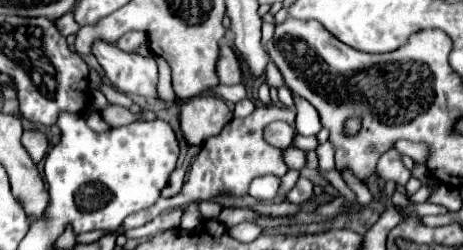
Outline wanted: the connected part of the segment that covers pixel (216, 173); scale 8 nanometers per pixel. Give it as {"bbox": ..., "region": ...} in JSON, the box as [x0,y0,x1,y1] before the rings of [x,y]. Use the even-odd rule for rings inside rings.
{"bbox":[123,106,295,230],"region":[[[257,106],[253,114],[245,116],[245,118],[233,118],[231,122],[225,125],[219,136],[209,138],[201,152],[197,154],[197,158],[191,164],[191,172],[187,182],[183,184],[181,192],[173,198],[159,198],[153,206],[127,216],[127,220],[123,222],[123,230],[141,226],[149,220],[153,220],[157,214],[161,214],[163,210],[171,210],[171,208],[179,208],[179,206],[187,206],[195,200],[209,200],[221,194],[231,194],[231,196],[245,196],[249,190],[249,184],[265,174],[277,174],[277,176],[285,176],[289,172],[285,160],[283,160],[283,148],[275,148],[271,146],[265,138],[263,138],[263,128],[267,124],[271,124],[273,120],[281,120],[287,124],[295,124],[295,108],[285,108],[285,106]],[[231,148],[233,156],[227,156],[225,150]]]}

